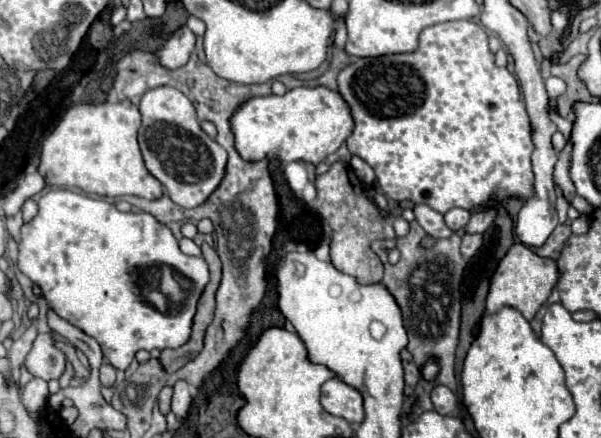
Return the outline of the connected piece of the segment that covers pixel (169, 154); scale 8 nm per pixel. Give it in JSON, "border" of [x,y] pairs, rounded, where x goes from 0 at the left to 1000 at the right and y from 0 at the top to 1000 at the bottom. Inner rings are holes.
{"border":[[[268,196],[241,210],[231,256],[238,269],[231,292],[231,338],[248,397],[268,416],[275,443],[301,475],[338,466],[371,406],[378,347],[334,297],[321,237],[295,201]]]}

